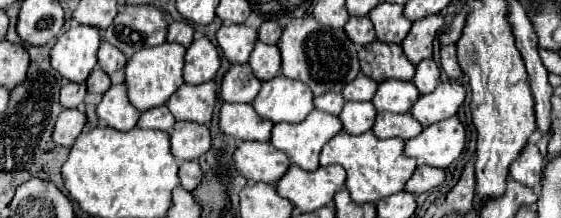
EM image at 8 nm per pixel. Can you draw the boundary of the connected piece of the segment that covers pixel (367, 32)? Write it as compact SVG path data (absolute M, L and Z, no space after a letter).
M367 16L365 18L351 18L343 26L343 30L349 36L349 40L353 40L353 44L359 44L359 46L375 40L375 30L373 30L373 24Z

